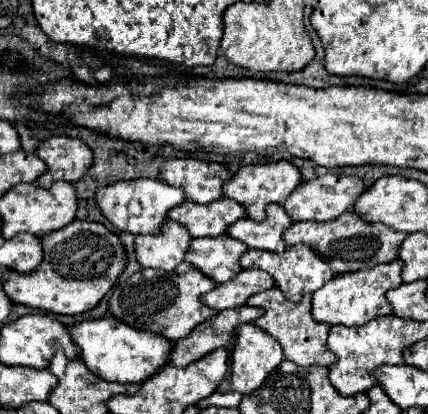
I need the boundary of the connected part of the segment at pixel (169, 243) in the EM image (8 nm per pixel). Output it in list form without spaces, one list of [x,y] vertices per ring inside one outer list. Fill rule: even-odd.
[[[166,220],[162,234],[158,236],[136,236],[136,260],[144,268],[160,268],[174,272],[190,248],[192,236],[184,224]]]

